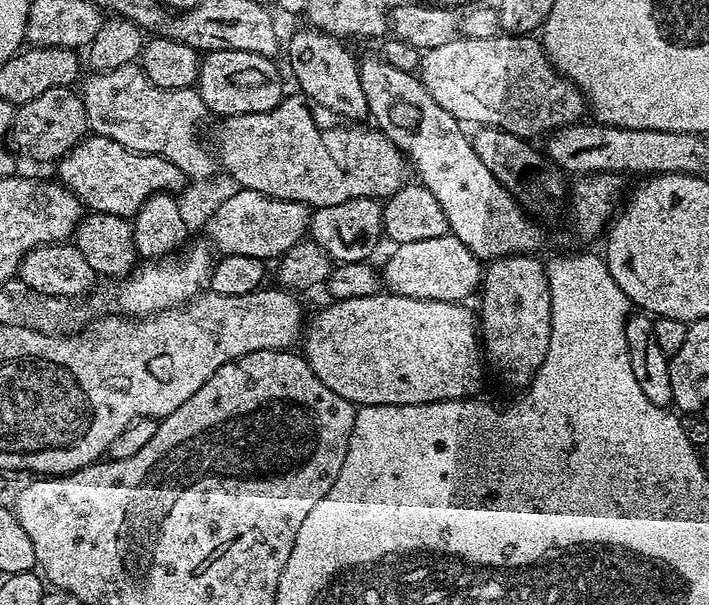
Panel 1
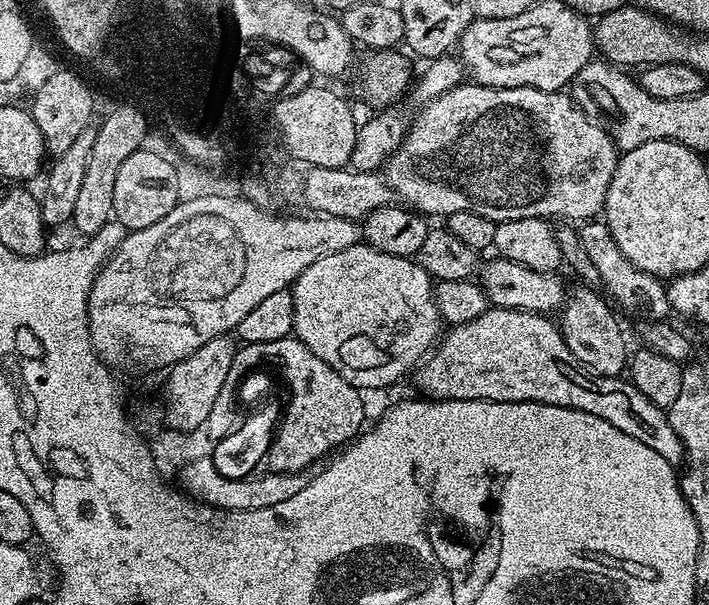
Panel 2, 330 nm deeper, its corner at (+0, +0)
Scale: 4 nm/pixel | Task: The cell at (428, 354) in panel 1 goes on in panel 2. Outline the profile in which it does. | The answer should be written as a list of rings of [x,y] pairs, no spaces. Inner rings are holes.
[[[489,306],[474,322],[457,324],[447,329],[446,335],[437,343],[434,351],[419,365],[420,388],[425,397],[434,400],[493,400],[494,402],[536,402],[563,408],[577,408],[586,414],[606,418],[610,426],[618,426],[622,434],[638,438],[650,446],[654,454],[662,454],[673,466],[685,463],[684,447],[670,426],[667,411],[646,398],[631,382],[620,376],[599,376],[592,372],[566,346],[559,327],[552,324],[547,315],[538,312],[523,312]]]

